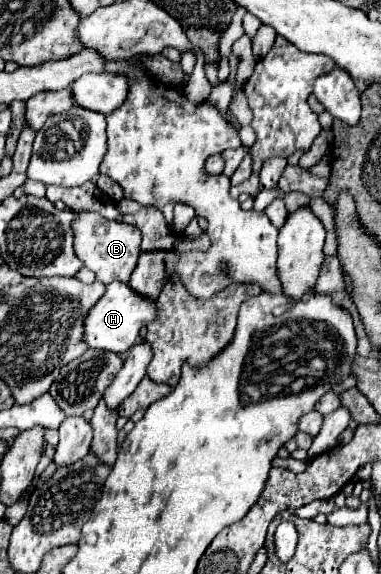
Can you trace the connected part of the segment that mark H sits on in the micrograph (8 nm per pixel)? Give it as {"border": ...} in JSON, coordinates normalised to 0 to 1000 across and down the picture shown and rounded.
{"border":[[[297,490],[281,497],[276,514],[228,545],[218,594],[239,608],[270,608],[270,611],[302,611],[302,615],[339,611],[354,601],[365,573],[391,559],[402,559],[402,552],[412,552],[407,524],[381,524],[381,517],[344,510],[339,497],[318,497]]]}

